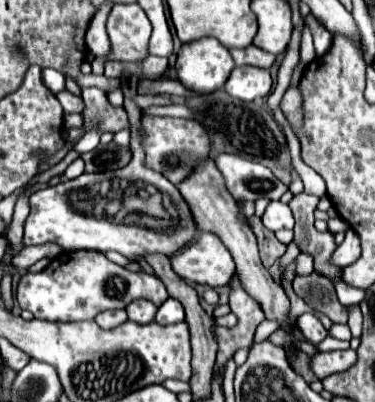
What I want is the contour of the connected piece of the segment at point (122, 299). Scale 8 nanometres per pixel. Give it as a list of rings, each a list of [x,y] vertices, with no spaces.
[[[65,251],[55,257],[47,269],[39,273],[25,273],[17,287],[17,299],[55,299],[55,317],[37,317],[47,321],[93,319],[105,309],[125,309],[139,297],[145,297],[159,307],[169,295],[155,275],[133,273],[109,261],[101,251]]]

